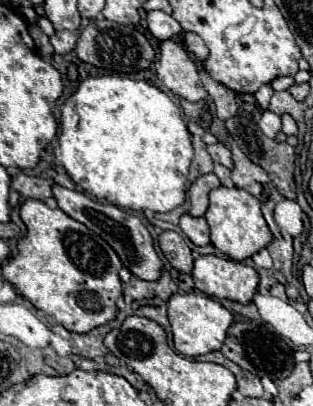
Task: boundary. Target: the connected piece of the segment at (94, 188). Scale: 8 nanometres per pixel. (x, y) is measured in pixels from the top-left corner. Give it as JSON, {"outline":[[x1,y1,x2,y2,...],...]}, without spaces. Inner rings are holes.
{"outline":[[110,74,103,76,88,77,80,82,78,90,68,98,68,102,62,106,62,116,59,120,59,136,58,142,53,148,56,162,63,166,68,172,68,176,76,182,76,186,100,200,106,200,114,206,120,208,130,208,130,210,154,210,154,212,170,212,176,206,180,206,186,198,186,176,188,176,188,168,192,162,192,142,190,142,190,132,186,128,186,124,180,118,180,108,156,86,144,82,144,80,133,80,119,74]]}

